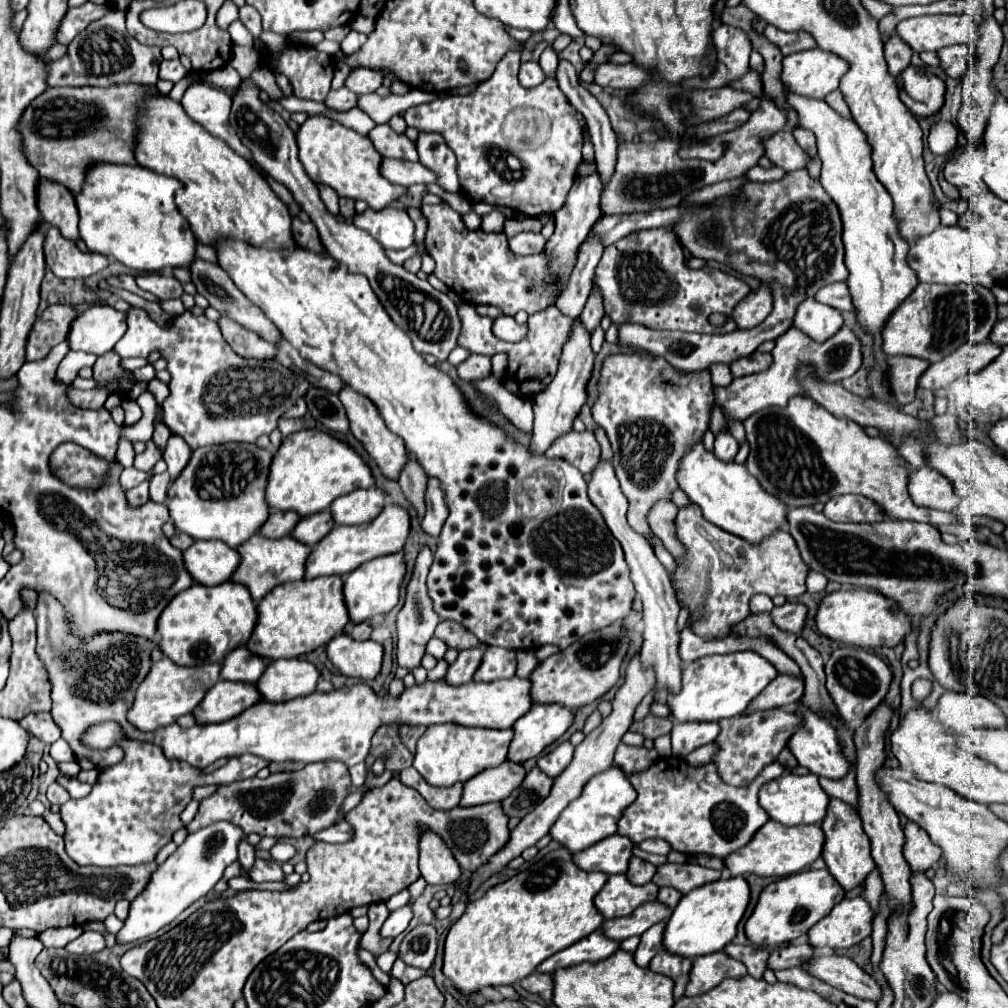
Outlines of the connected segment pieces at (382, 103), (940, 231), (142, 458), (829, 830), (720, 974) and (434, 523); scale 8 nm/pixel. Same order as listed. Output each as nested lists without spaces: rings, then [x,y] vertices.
[[[411,90],[405,96],[387,96],[381,98],[379,94],[365,94],[359,96],[359,108],[369,114],[369,118],[375,124],[387,124],[395,114],[415,106],[415,104],[425,104],[435,100],[435,92],[425,92],[425,90]]]
[[[939,226],[931,234],[919,238],[913,248],[907,252],[907,264],[917,274],[919,282],[935,282],[935,284],[969,284],[981,285],[985,276],[991,276],[991,268],[997,262],[997,252],[987,246],[977,234],[967,228],[957,226]]]
[[[149,440],[149,442],[147,442],[147,450],[145,450],[143,454],[137,454],[137,456],[135,456],[133,468],[149,472],[149,470],[155,466],[157,460],[161,460],[161,452],[159,452],[159,448],[153,444],[153,440]]]
[[[831,798],[829,802],[829,810],[825,820],[821,822],[821,828],[825,832],[825,846],[823,846],[823,860],[827,862],[829,872],[833,874],[833,878],[841,884],[841,888],[845,892],[863,886],[865,878],[875,870],[875,862],[871,858],[869,852],[869,838],[863,832],[861,826],[861,818],[855,810],[849,810],[849,806],[845,806],[845,802],[837,802]]]
[[[723,952],[707,954],[695,960],[691,970],[691,980],[687,986],[687,996],[697,996],[709,992],[725,978],[743,978],[747,970],[741,962],[725,956]]]
[[[427,478],[427,490],[425,490],[425,518],[421,522],[423,530],[431,536],[439,536],[445,520],[447,520],[447,514],[449,514],[449,508],[447,508],[447,502],[445,502],[445,492],[441,488],[441,482],[437,478]]]

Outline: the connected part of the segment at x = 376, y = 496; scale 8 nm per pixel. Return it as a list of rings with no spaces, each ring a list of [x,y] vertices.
[[[371,486],[367,490],[353,490],[345,498],[337,498],[331,506],[335,524],[363,524],[379,516],[385,506],[385,490]]]

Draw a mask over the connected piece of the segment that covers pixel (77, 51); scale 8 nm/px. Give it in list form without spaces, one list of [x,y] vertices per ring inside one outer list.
[[[109,8],[105,18],[91,22],[67,46],[67,56],[53,60],[49,66],[49,86],[113,86],[113,84],[141,84],[153,86],[161,64],[161,52],[155,46],[139,44],[125,28],[125,12]]]

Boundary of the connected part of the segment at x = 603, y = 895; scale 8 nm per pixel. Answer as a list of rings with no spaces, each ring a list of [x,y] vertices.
[[[625,874],[609,876],[601,892],[595,896],[595,906],[603,914],[603,918],[629,916],[637,906],[655,900],[657,892],[659,886],[655,882],[633,886]]]

